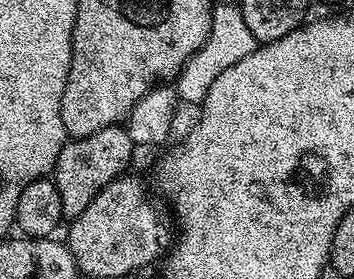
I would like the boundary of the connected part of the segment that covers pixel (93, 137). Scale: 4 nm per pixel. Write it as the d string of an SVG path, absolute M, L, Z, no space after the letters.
M117 125L98 129L81 139L65 142L63 149L60 150L56 158L54 172L54 182L58 189L58 197L62 197L62 213L65 220L76 219L78 213L82 213L82 209L86 209L86 205L90 205L90 201L94 201L94 197L98 197L98 193L102 189L106 189L106 185L110 185L110 181L120 178L129 170L128 162L132 159L132 135L126 128L127 126Z

